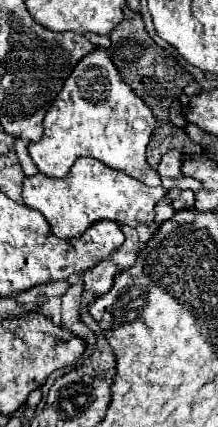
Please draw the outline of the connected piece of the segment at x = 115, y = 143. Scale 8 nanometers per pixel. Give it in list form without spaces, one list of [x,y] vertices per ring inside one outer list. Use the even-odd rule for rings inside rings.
[[[94,48],[90,54],[86,54],[86,58],[82,58],[82,62],[78,62],[78,66],[72,70],[70,78],[66,80],[64,88],[58,92],[58,98],[54,100],[54,104],[50,106],[50,110],[46,112],[44,118],[44,134],[38,142],[30,142],[28,144],[28,152],[34,160],[34,164],[38,166],[38,170],[46,176],[54,176],[54,178],[64,178],[68,174],[68,170],[72,168],[74,160],[78,156],[92,156],[120,172],[126,172],[134,178],[138,178],[140,182],[148,184],[148,186],[162,186],[166,190],[178,186],[182,190],[190,188],[192,184],[198,186],[194,188],[194,192],[202,190],[202,182],[194,180],[194,178],[162,178],[158,176],[156,170],[152,170],[146,162],[146,146],[152,138],[152,132],[156,130],[156,118],[152,114],[152,110],[146,106],[146,102],[142,98],[138,98],[130,86],[126,86],[126,82],[122,80],[122,76],[118,74],[110,54],[104,48]]]

